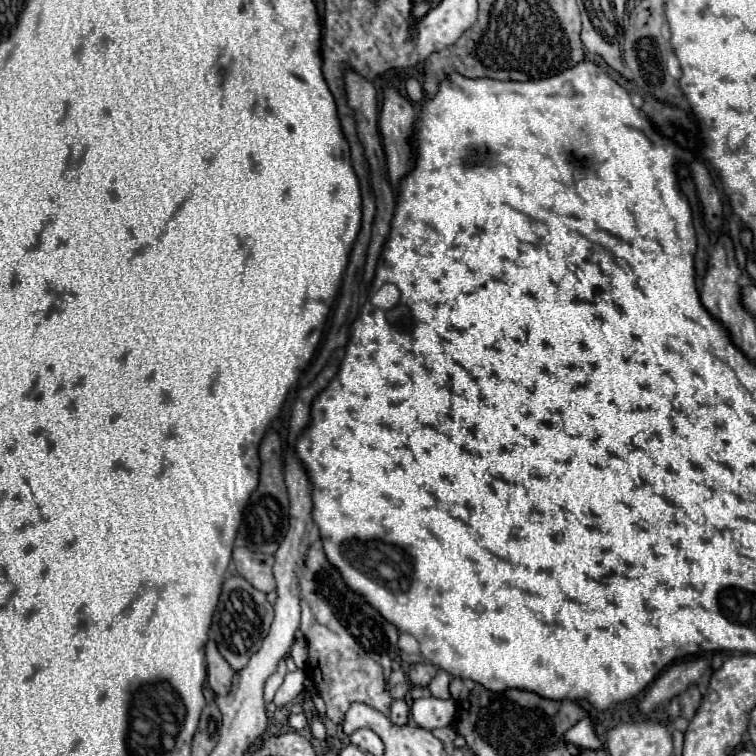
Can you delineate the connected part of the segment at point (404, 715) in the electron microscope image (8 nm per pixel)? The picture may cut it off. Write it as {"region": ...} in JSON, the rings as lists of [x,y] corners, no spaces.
{"region":[[[393,700],[391,704],[391,714],[389,714],[389,720],[397,726],[403,726],[409,722],[409,708],[403,700]]]}

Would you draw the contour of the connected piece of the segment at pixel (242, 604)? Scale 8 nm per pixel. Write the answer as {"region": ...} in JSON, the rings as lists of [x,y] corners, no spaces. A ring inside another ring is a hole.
{"region":[[[231,576],[225,580],[223,592],[213,616],[211,632],[215,636],[219,652],[231,664],[233,670],[241,670],[249,662],[249,658],[259,650],[263,638],[267,636],[271,620],[273,620],[273,606],[267,602],[263,592],[255,590],[241,576]]]}

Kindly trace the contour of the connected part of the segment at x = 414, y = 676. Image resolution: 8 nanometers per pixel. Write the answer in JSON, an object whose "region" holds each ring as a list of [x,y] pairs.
{"region":[[[411,664],[409,668],[409,680],[415,686],[429,686],[433,676],[435,676],[435,668],[429,664]]]}

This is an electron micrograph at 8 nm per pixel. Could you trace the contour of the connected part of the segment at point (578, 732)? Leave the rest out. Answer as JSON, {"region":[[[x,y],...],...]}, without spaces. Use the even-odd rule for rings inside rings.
{"region":[[[589,714],[571,727],[565,733],[564,739],[567,742],[573,742],[579,748],[591,748],[591,750],[603,748],[603,740],[597,736],[593,720]]]}

